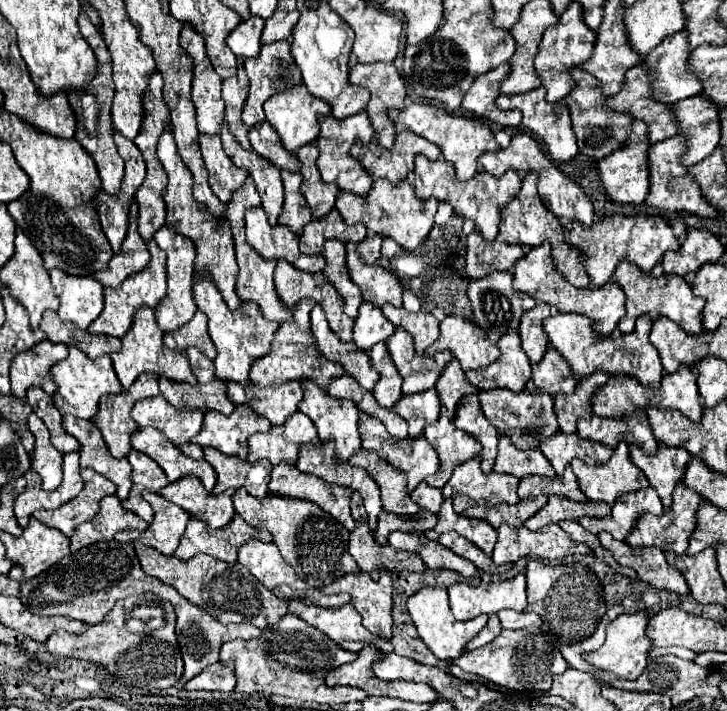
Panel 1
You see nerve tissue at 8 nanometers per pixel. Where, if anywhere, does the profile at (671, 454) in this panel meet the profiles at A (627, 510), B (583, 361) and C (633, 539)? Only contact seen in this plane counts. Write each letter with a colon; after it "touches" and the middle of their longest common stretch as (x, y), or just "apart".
A: touches (658, 495)
B: apart
C: touches (672, 494)

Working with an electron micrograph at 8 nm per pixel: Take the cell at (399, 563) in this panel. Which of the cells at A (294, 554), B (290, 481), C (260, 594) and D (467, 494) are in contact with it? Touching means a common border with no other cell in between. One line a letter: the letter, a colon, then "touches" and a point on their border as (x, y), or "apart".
A: touches (350, 554)
B: touches (350, 512)
C: apart
D: apart

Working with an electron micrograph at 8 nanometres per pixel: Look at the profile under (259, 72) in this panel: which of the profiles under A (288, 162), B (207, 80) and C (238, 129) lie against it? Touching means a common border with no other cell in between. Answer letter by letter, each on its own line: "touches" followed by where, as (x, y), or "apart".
A: touches (258, 123)
B: apart
C: touches (246, 96)

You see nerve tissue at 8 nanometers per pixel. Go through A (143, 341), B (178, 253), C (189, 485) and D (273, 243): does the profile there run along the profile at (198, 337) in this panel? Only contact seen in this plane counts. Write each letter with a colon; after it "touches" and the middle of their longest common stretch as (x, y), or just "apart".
A: touches (169, 347)
B: touches (182, 324)
C: apart
D: apart

